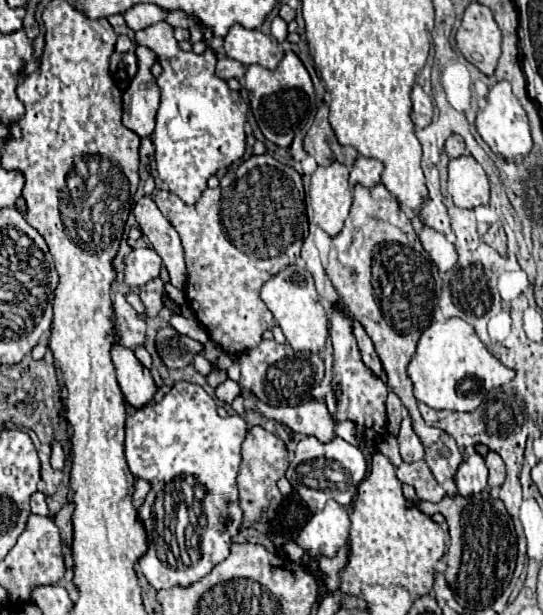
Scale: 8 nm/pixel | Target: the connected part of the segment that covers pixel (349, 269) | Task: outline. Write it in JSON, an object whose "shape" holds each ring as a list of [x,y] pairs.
{"shape":[[[360,184],[354,186],[350,216],[344,230],[332,238],[326,276],[336,288],[346,310],[364,326],[366,334],[374,342],[376,354],[380,356],[388,376],[388,388],[408,408],[414,432],[426,448],[424,460],[428,462],[434,478],[444,484],[444,480],[454,478],[456,468],[462,462],[462,454],[452,436],[444,430],[430,428],[422,420],[412,392],[412,380],[406,372],[422,330],[432,322],[438,278],[434,262],[426,258],[410,218],[402,212],[400,204],[392,198],[384,184],[376,184],[372,188],[364,188]]]}

